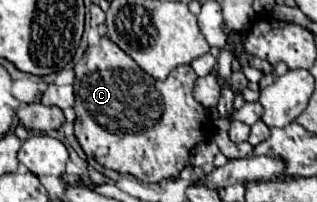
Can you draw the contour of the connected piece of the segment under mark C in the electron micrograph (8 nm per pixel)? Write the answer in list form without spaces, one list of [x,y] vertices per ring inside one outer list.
[[[107,36],[101,38],[99,46],[85,50],[83,58],[75,64],[75,138],[81,144],[83,152],[99,162],[103,168],[131,174],[141,182],[155,184],[169,176],[179,176],[179,172],[189,164],[189,156],[195,144],[207,138],[211,132],[209,110],[203,108],[193,98],[195,72],[191,66],[177,66],[165,82],[157,80],[151,84],[149,76],[133,62],[131,56],[121,52]]]

